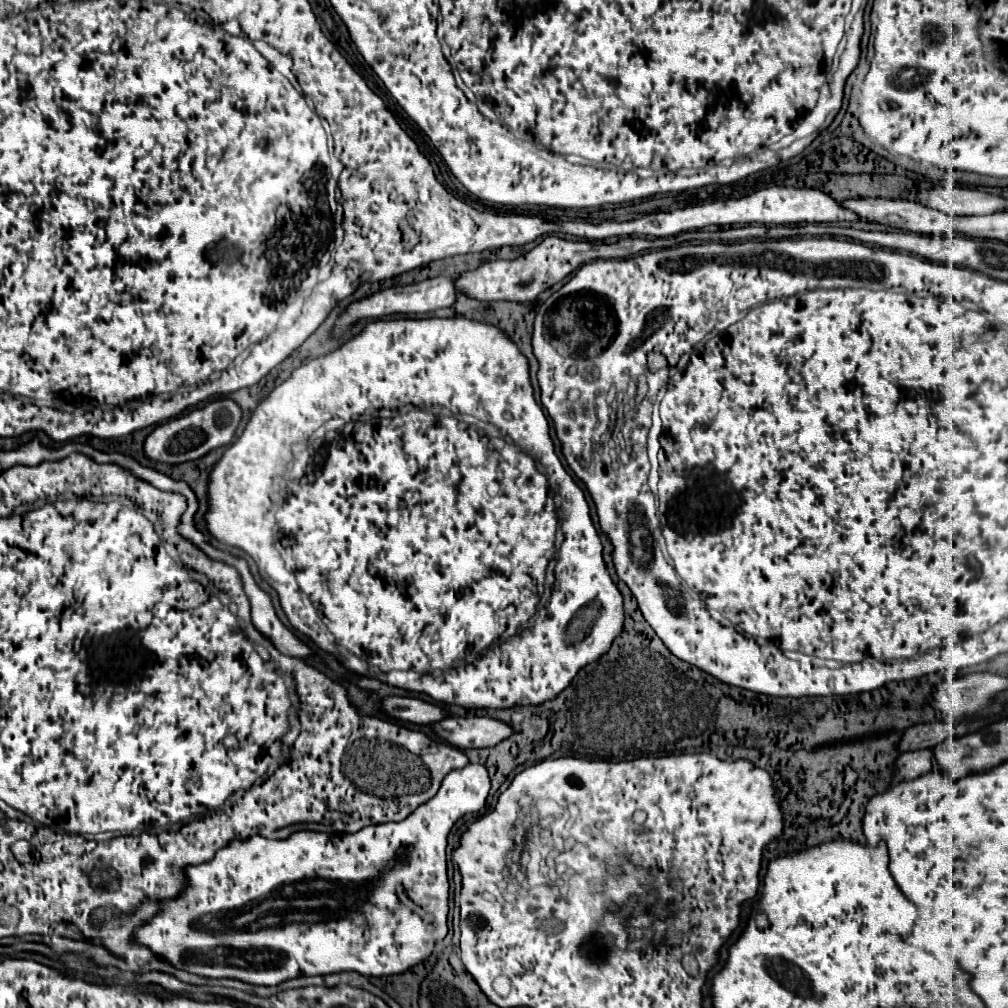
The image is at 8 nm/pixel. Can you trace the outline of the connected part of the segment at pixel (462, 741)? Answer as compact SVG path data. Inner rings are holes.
M452 716L432 726L448 744L458 748L492 748L514 734L514 728L502 720L488 716Z

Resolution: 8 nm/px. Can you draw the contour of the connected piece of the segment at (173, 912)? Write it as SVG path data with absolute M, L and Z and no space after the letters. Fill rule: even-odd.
M468 764L460 770L452 770L438 794L418 806L406 820L402 822L392 822L392 824L376 824L376 826L366 826L360 832L354 834L334 834L328 836L320 834L320 832L294 832L290 838L286 840L268 840L262 836L254 836L252 840L244 840L236 844L230 844L228 848L222 848L222 852L216 852L214 860L206 862L206 864L198 864L192 868L186 868L188 872L188 888L186 892L172 902L164 904L164 910L150 920L146 926L142 926L136 936L136 940L140 944L146 944L148 948L152 948L152 952L156 952L158 956L164 956L168 962L172 962L176 968L200 974L200 976L208 976L208 978L238 978L244 980L248 984L262 984L262 986L276 986L288 978L296 978L296 976L324 976L324 974L332 974L332 972L342 972L342 970L356 970L364 976L392 976L392 974L402 974L408 968L416 966L418 962L424 962L432 950L434 944L438 940L442 940L448 934L448 876L446 876L446 836L452 828L452 824L462 818L466 812L478 812L484 808L486 804L486 796L490 792L490 778L488 778L488 770L482 764ZM396 884L402 884L408 898L418 906L418 910L408 908L406 904L402 904L396 896Z

